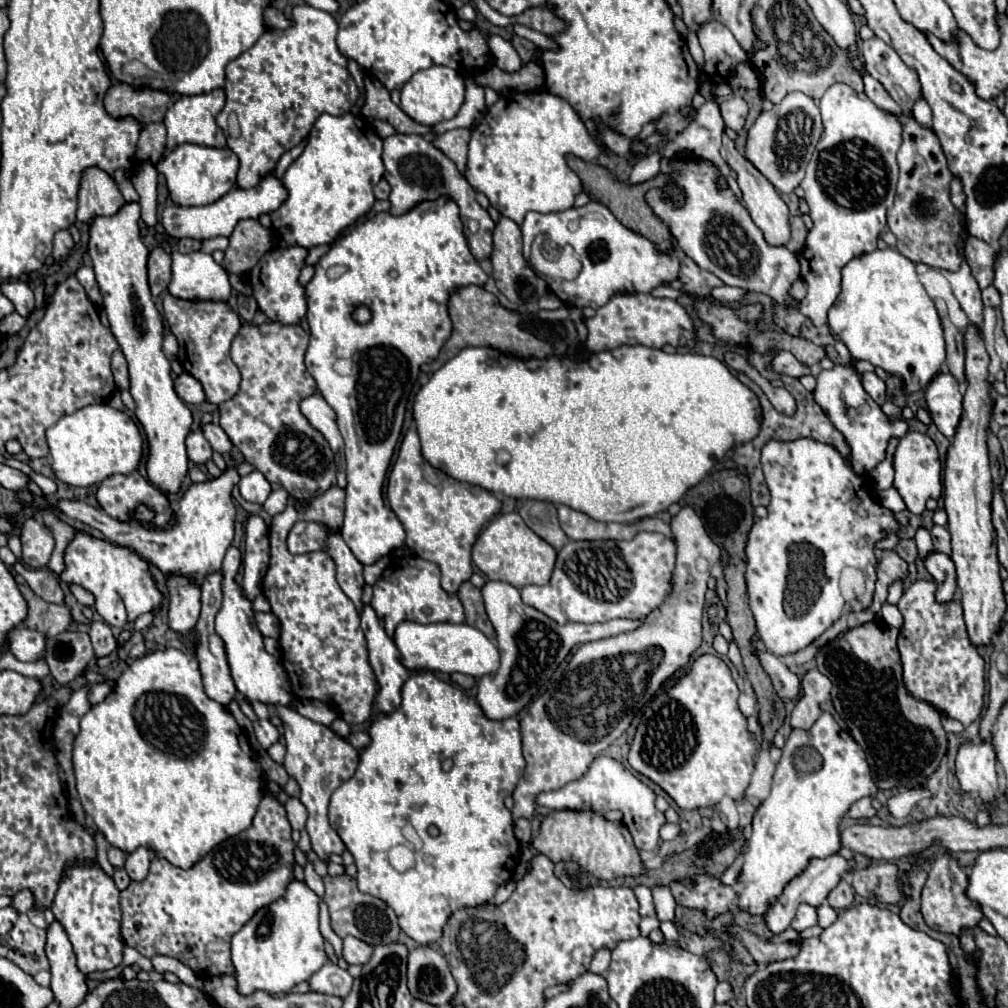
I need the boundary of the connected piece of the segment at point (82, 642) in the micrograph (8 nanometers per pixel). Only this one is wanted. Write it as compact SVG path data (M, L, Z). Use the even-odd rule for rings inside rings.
M62 632L48 638L46 664L58 684L66 686L84 672L94 650L86 632Z

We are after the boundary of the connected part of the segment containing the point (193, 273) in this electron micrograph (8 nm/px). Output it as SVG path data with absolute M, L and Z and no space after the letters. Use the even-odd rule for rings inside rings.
M172 250L172 280L168 292L184 300L228 300L232 288L228 272L210 254L180 254Z

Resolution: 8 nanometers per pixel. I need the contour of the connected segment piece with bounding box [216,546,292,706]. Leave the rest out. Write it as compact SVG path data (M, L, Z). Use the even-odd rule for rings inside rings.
M230 546L224 562L222 562L222 594L224 594L224 602L222 608L216 614L216 634L222 638L224 642L224 650L226 650L226 658L232 670L232 678L234 684L238 688L238 692L242 696L246 696L248 700L258 700L262 704L274 706L274 704L282 704L288 706L292 700L292 692L290 692L290 682L286 676L284 666L280 664L278 658L270 656L264 650L264 638L254 622L254 610L252 610L252 602L246 598L244 588L236 582L236 574L238 568L242 564L242 554L238 548Z

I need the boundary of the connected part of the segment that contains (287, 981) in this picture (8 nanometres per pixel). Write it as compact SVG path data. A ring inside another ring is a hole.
M290 882L286 894L272 902L266 908L260 908L254 918L242 926L240 932L234 934L232 938L232 962L236 968L236 982L238 982L238 992L248 996L254 994L256 990L264 990L268 994L286 994L290 992L296 984L310 980L310 976L326 966L330 958L324 952L324 938L318 930L318 896L302 882Z

